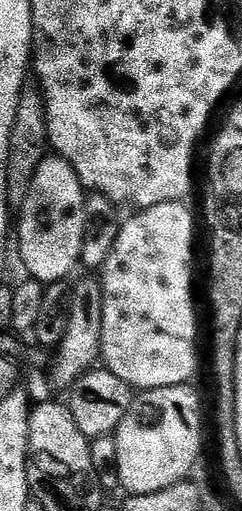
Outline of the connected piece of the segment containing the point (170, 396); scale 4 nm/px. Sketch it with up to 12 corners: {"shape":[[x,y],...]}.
{"shape":[[195,384],[137,392],[114,436],[129,494],[185,480],[204,445]]}

